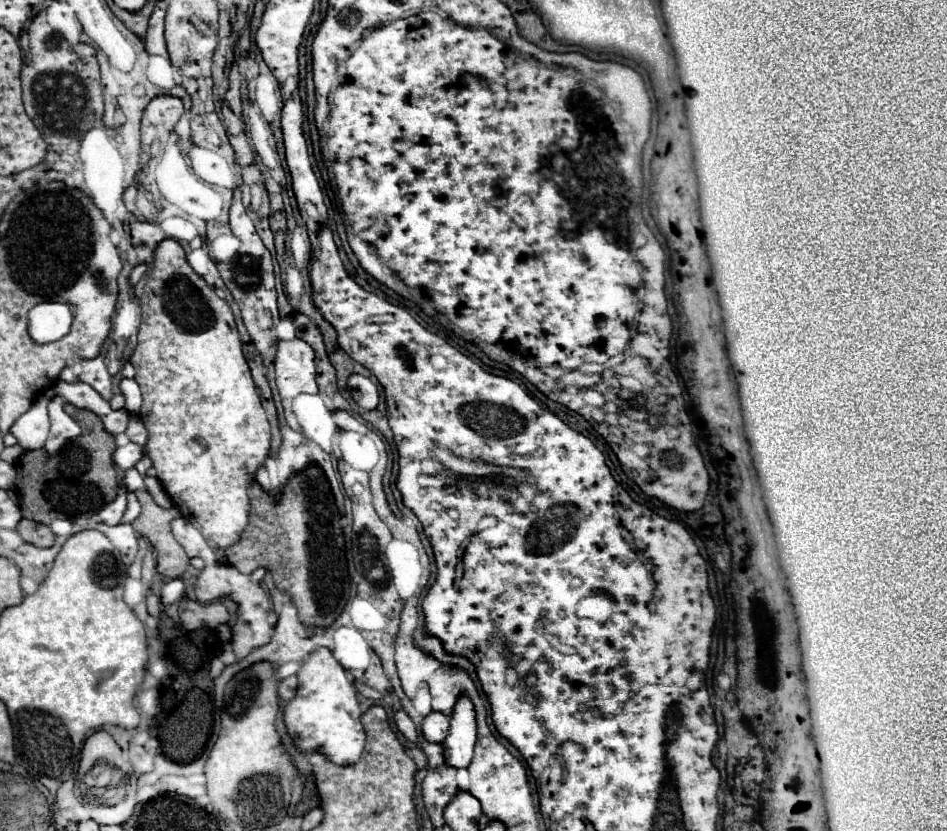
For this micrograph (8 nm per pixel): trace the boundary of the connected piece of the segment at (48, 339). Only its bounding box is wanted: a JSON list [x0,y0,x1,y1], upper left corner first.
[28,301,72,343]

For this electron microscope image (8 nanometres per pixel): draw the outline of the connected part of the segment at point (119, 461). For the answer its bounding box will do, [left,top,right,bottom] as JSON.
[114,443,142,473]

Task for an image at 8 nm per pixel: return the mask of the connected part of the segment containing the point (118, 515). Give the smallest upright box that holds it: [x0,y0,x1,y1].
[100,485,128,525]

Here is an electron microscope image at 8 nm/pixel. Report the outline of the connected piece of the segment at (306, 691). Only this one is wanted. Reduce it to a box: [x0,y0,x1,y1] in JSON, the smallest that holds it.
[284,647,364,765]

